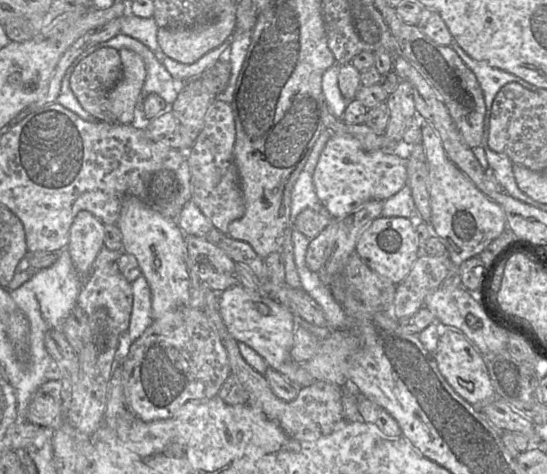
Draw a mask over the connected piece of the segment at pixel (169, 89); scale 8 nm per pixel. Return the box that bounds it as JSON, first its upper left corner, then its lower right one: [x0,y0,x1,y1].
[75,32,180,116]

